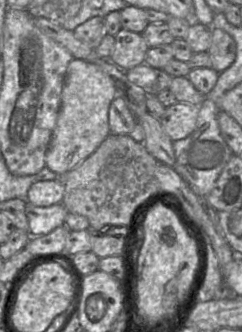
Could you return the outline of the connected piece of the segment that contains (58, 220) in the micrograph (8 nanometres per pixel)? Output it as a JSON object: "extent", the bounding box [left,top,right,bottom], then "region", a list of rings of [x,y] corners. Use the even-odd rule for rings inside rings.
{"extent":[25,203,68,237],"region":[[[26,203],[25,212],[29,225],[29,234],[32,237],[46,235],[58,226],[64,225],[68,214],[62,203],[49,207],[39,207]]]}

